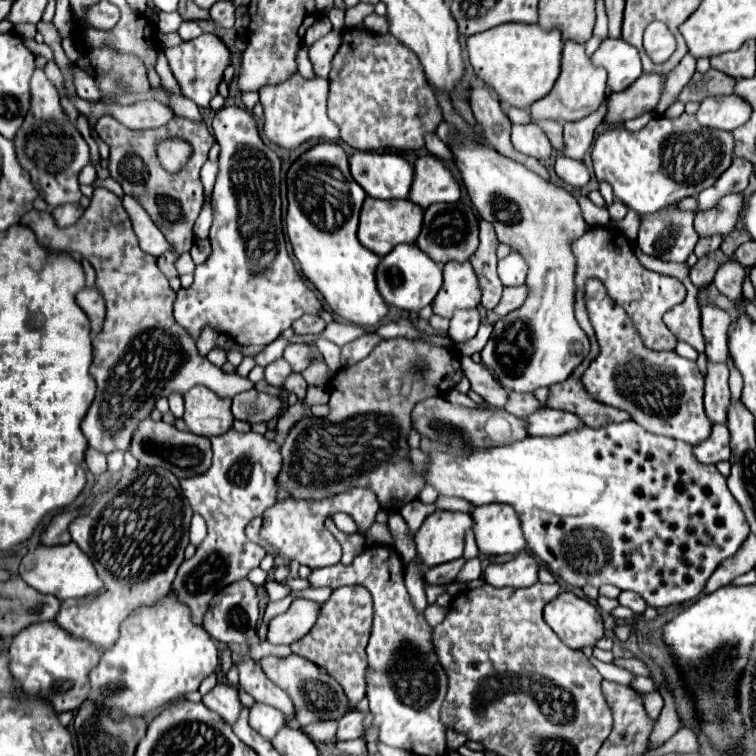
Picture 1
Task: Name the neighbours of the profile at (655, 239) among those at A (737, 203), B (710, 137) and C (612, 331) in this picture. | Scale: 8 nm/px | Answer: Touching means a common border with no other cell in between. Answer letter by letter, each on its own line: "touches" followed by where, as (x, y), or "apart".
A: touches (693, 225)
B: touches (659, 209)
C: apart

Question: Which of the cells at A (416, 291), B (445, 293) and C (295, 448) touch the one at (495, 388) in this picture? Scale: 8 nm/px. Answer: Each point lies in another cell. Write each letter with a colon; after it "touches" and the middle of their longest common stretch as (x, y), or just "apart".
A: apart
B: apart
C: touches (461, 365)

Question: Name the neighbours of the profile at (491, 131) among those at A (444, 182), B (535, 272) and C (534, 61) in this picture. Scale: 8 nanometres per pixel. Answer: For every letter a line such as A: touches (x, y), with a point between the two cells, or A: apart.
A: apart
B: touches (518, 162)
C: touches (493, 94)

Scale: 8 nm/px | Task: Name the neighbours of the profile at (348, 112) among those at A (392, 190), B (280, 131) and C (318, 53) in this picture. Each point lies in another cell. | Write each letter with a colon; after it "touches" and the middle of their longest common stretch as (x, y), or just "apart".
A: touches (369, 151)
B: touches (327, 113)
C: touches (334, 54)

